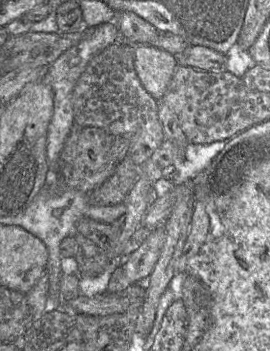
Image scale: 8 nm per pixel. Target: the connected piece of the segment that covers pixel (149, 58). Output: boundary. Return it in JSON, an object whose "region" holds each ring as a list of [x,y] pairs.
{"region":[[[154,45],[134,46],[134,66],[142,86],[155,99],[162,98],[179,64],[178,57]]]}

